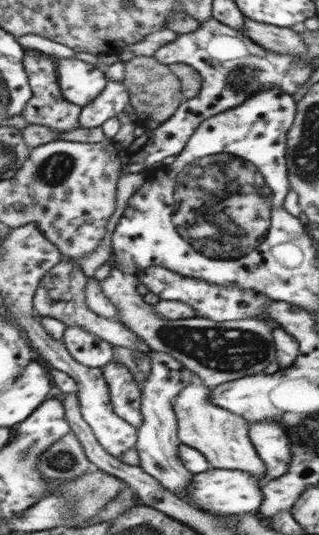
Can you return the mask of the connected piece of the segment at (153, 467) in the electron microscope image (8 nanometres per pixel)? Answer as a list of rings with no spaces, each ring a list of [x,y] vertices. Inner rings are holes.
[[[161,351],[149,352],[151,356],[151,371],[146,378],[141,390],[140,411],[143,422],[137,429],[137,442],[135,449],[138,451],[139,466],[148,475],[160,482],[168,491],[177,495],[180,499],[187,499],[187,491],[193,480],[193,473],[186,469],[179,456],[179,445],[177,437],[177,419],[173,410],[174,398],[188,385],[191,370],[186,369],[175,357]]]

